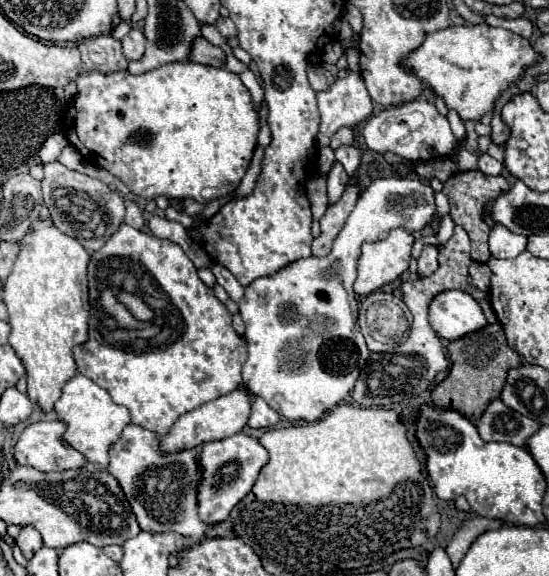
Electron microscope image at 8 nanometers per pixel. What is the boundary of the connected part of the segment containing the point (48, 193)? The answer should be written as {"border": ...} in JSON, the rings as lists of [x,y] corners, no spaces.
{"border":[[[46,163],[44,167],[44,179],[42,179],[42,193],[44,203],[50,209],[54,225],[76,239],[92,239],[92,237],[110,237],[114,231],[118,231],[120,223],[124,221],[124,199],[110,191],[108,185],[102,181],[88,177],[84,173],[72,171],[64,167],[62,163]]]}

